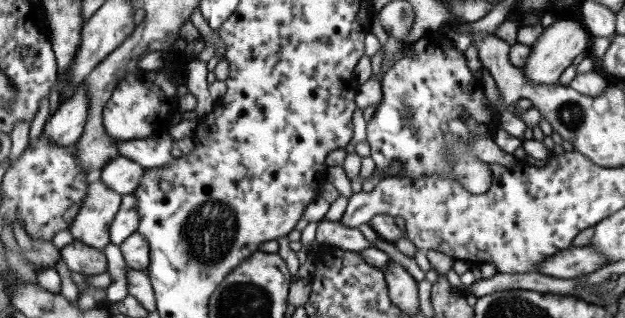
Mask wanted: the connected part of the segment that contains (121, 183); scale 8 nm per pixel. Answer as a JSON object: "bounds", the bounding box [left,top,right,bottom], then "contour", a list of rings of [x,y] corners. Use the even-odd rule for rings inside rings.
{"bounds":[100,156,145,196],"contour":[[[118,156],[111,159],[100,171],[100,181],[120,196],[130,194],[136,188],[145,169],[136,162]]]}

